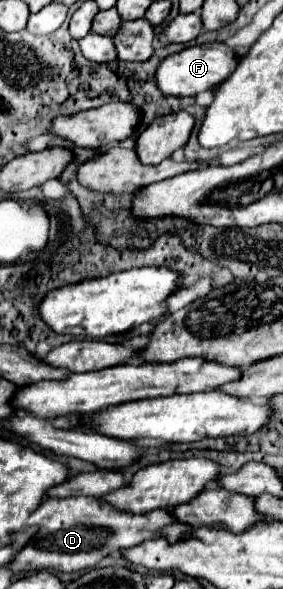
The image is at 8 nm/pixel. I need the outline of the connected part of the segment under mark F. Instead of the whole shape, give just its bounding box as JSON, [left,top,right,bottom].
[156,42,240,96]

